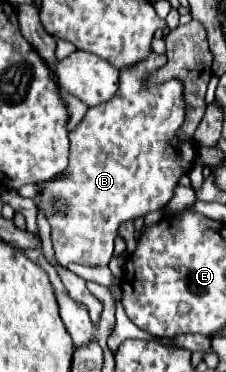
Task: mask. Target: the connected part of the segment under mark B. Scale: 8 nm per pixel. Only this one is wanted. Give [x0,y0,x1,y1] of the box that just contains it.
[40,53,196,267]

